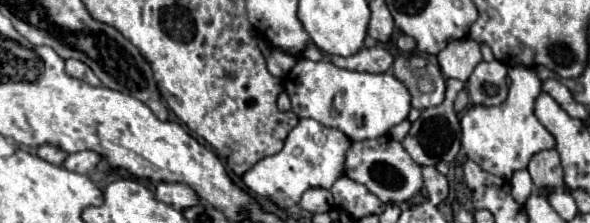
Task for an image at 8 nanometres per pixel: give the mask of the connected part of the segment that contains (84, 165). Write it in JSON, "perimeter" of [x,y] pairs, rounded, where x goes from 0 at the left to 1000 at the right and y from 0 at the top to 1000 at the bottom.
{"perimeter":[[[142,673],[142,682],[129,682],[129,691],[115,691],[115,709],[108,717],[108,753],[132,771],[132,780],[149,780],[166,744],[169,717],[173,717],[173,700],[166,682]]]}

